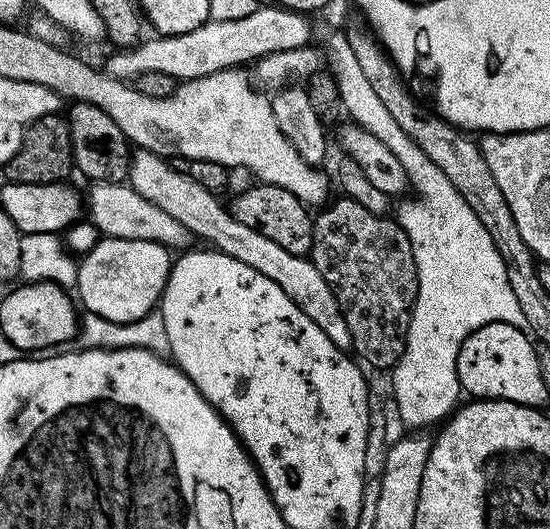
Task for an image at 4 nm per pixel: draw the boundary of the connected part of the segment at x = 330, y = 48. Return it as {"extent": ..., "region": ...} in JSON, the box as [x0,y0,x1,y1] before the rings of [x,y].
{"extent":[326,29,529,428],"region":[[[341,29],[327,36],[326,50],[345,113],[351,114],[357,125],[372,132],[372,136],[382,141],[394,153],[396,160],[404,164],[404,172],[414,194],[414,198],[405,199],[407,202],[399,208],[398,214],[396,210],[397,222],[416,248],[418,295],[414,311],[410,313],[404,356],[392,368],[392,397],[399,405],[400,418],[406,428],[424,428],[420,426],[430,426],[445,419],[455,409],[458,394],[463,393],[458,382],[458,353],[463,340],[481,326],[493,322],[507,322],[529,331],[528,316],[524,316],[516,301],[516,292],[512,292],[512,284],[506,279],[506,265],[502,263],[492,236],[488,236],[476,212],[468,208],[464,196],[456,192],[452,180],[448,180],[448,176],[424,154],[424,148],[420,148],[420,144],[416,144],[416,140],[412,140],[412,136],[396,124],[388,108],[384,108],[380,96],[376,96],[371,82],[365,78],[364,68],[360,68],[360,60],[356,60],[356,52],[352,52],[352,44],[348,44]]]}

